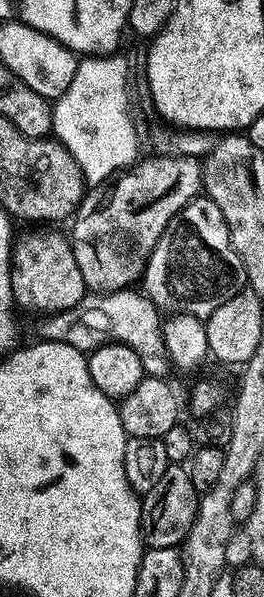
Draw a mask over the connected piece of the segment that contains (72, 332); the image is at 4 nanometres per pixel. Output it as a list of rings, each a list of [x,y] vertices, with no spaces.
[[[127,289],[125,291],[113,291],[107,295],[97,293],[88,293],[76,305],[72,305],[72,309],[68,309],[64,313],[58,313],[49,317],[43,318],[42,335],[43,340],[52,343],[67,343],[72,345],[72,349],[83,353],[89,353],[96,348],[101,347],[103,343],[123,343],[128,345],[128,349],[132,349],[132,353],[136,353],[136,357],[140,357],[140,365],[143,372],[149,378],[163,379],[167,378],[166,370],[171,370],[172,364],[166,357],[164,349],[164,341],[162,340],[162,320],[154,302],[151,301],[149,295],[138,289]]]

